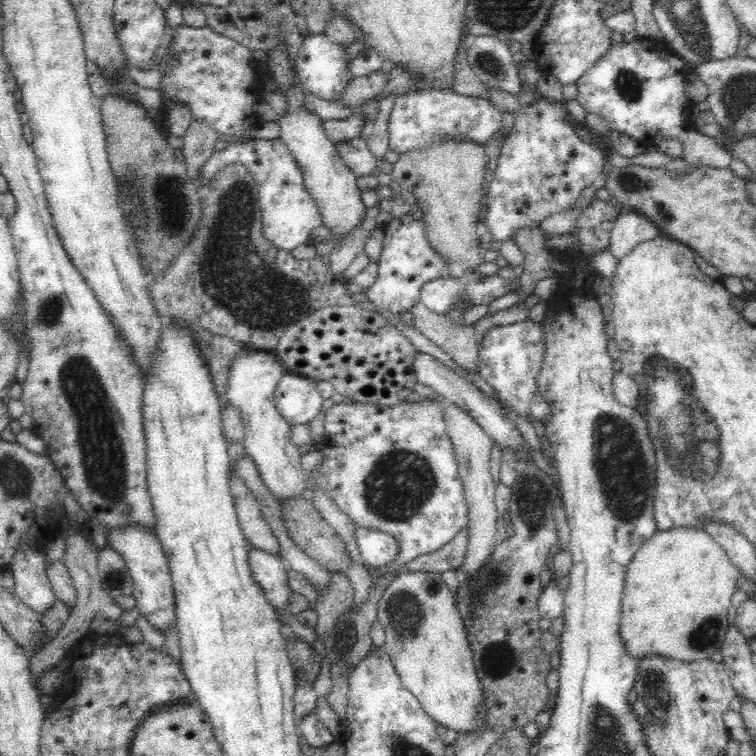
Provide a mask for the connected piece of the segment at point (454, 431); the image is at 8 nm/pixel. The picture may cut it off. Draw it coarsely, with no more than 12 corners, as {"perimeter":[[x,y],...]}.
{"perimeter":[[445,403],[470,542],[462,577],[497,545],[492,439],[470,414]]}

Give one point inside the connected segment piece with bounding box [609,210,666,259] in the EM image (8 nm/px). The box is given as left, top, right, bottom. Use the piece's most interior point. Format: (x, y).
(631, 228)

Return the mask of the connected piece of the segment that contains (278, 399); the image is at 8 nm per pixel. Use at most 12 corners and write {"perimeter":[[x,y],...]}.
{"perimeter":[[286,371],[273,395],[291,425],[322,411],[317,382]]}

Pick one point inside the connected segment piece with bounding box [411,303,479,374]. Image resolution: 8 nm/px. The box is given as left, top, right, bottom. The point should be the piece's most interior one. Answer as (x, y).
(457, 340)

